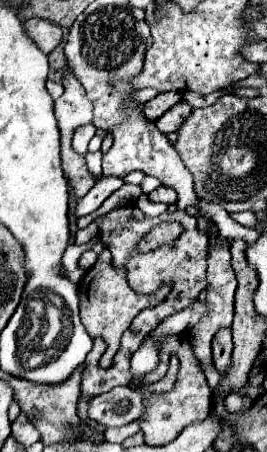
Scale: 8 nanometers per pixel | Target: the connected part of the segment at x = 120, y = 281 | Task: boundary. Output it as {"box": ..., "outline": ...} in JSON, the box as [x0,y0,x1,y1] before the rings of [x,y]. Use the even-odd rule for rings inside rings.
{"box":[79,248,169,366],"outline":[[[105,248],[99,254],[99,260],[95,262],[93,268],[87,270],[87,274],[83,276],[81,284],[79,284],[79,298],[81,298],[81,322],[85,326],[85,330],[89,332],[91,338],[103,338],[103,342],[107,344],[105,354],[101,356],[103,360],[99,362],[101,366],[111,366],[113,354],[119,348],[119,338],[125,332],[125,328],[131,324],[131,320],[149,306],[155,306],[159,300],[163,300],[169,294],[169,286],[165,284],[161,290],[157,290],[155,294],[137,294],[129,282],[127,282],[127,270],[121,268],[113,268],[111,264],[111,252],[109,248]]]}

